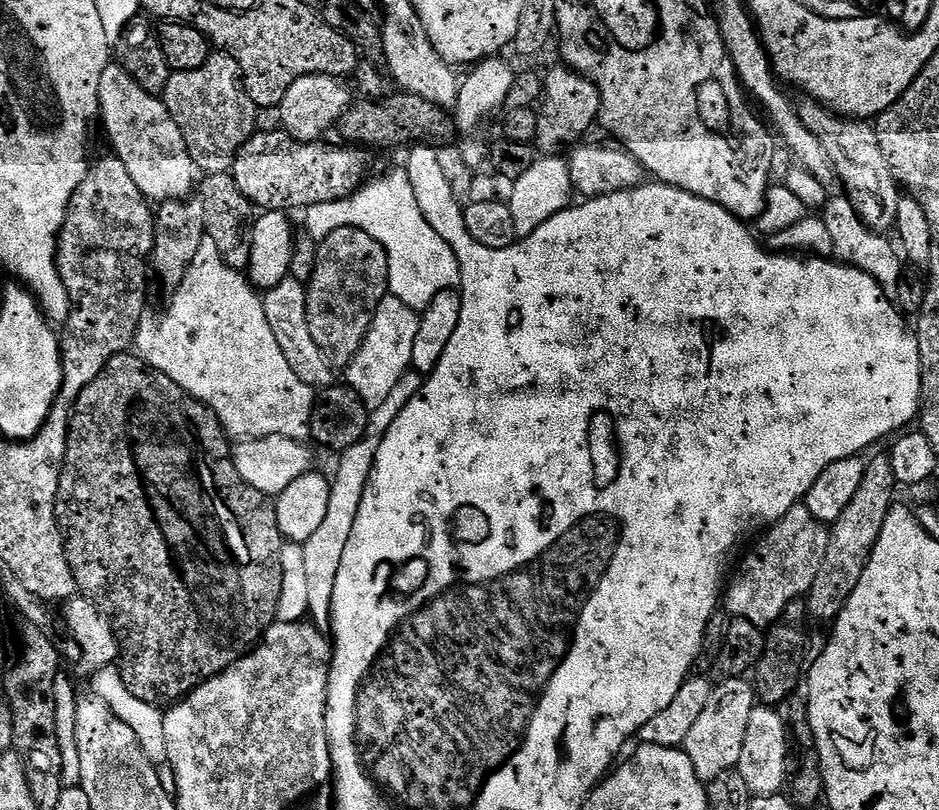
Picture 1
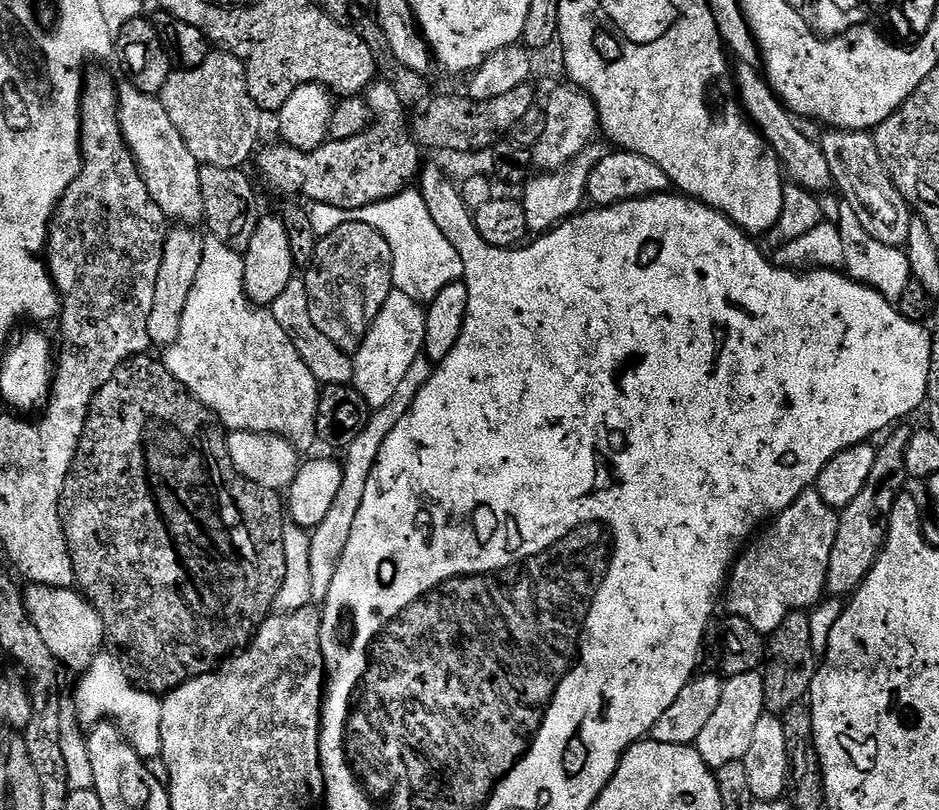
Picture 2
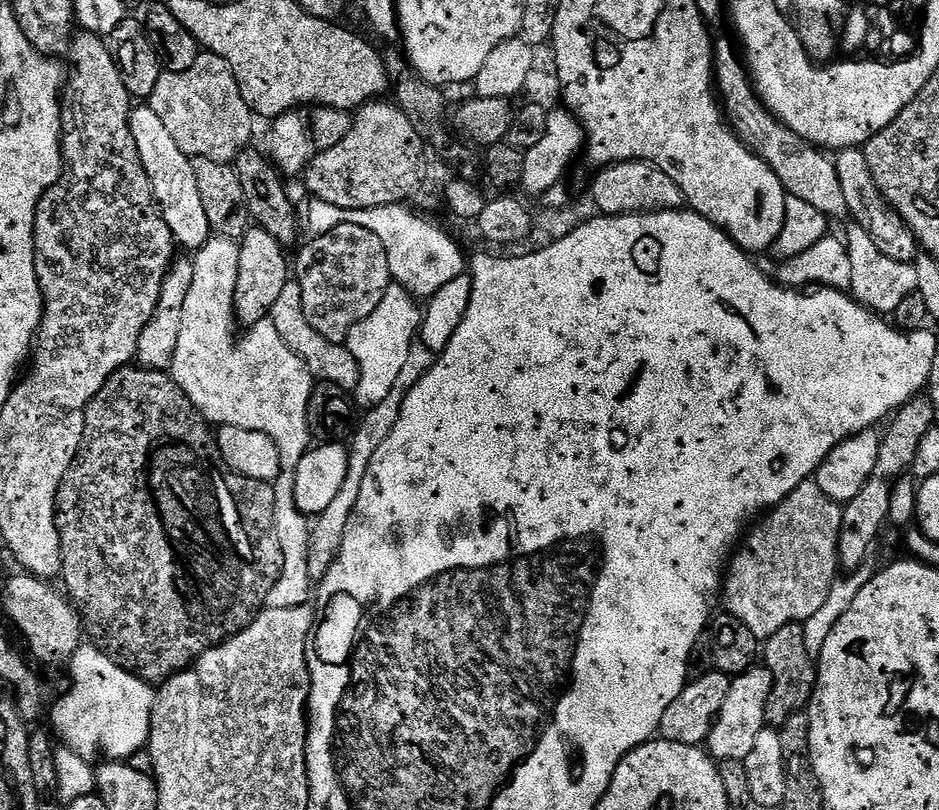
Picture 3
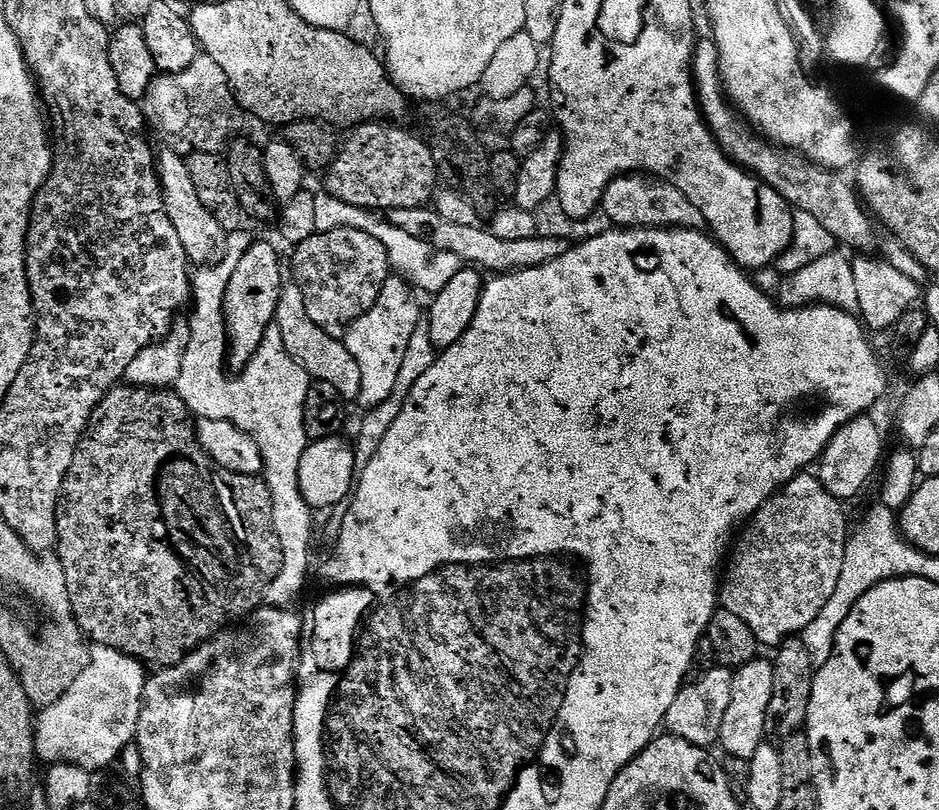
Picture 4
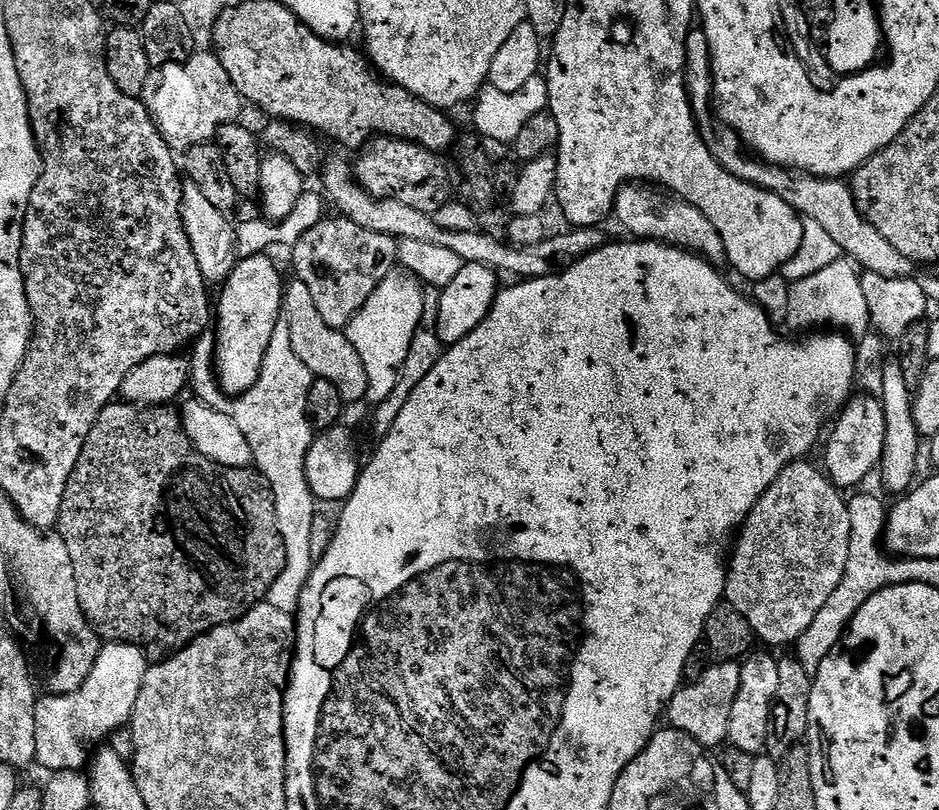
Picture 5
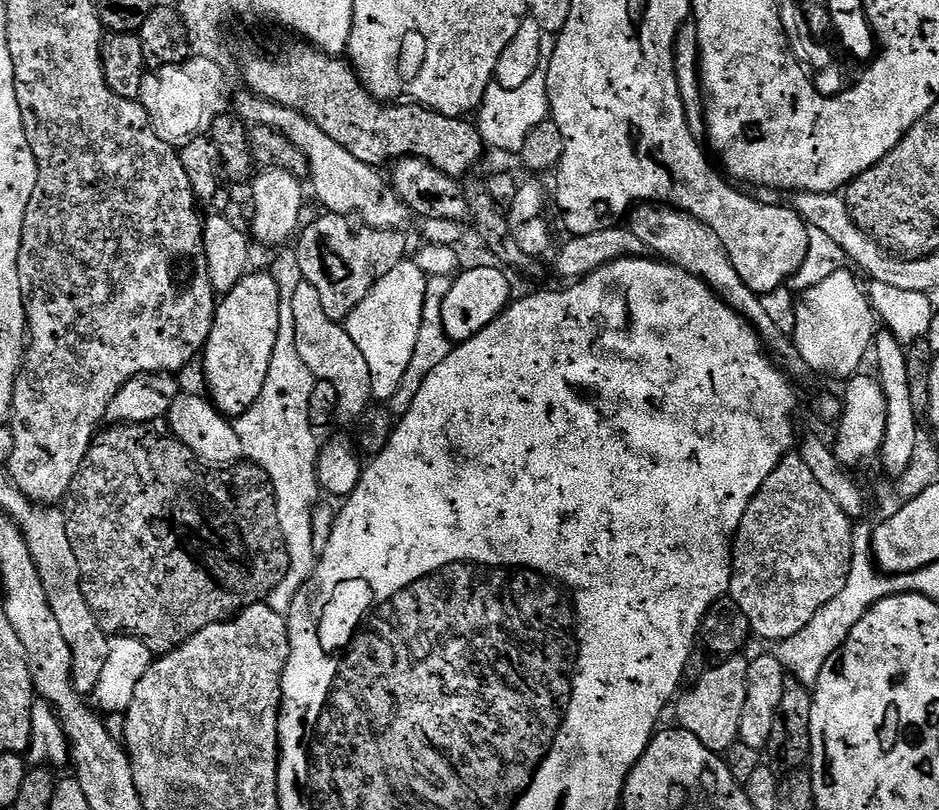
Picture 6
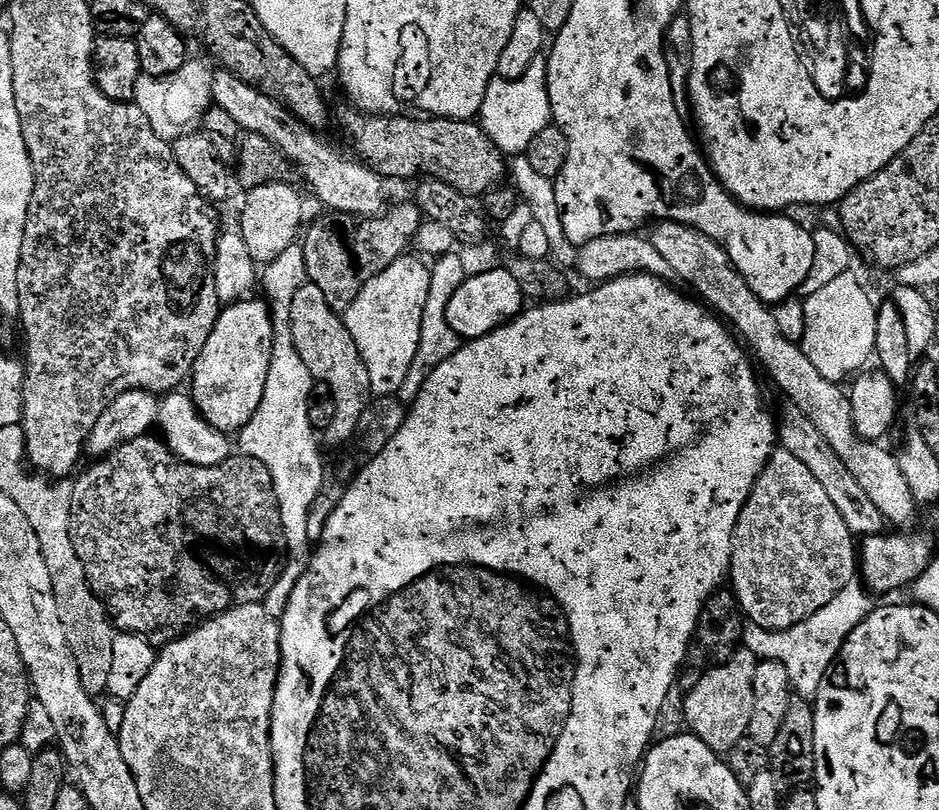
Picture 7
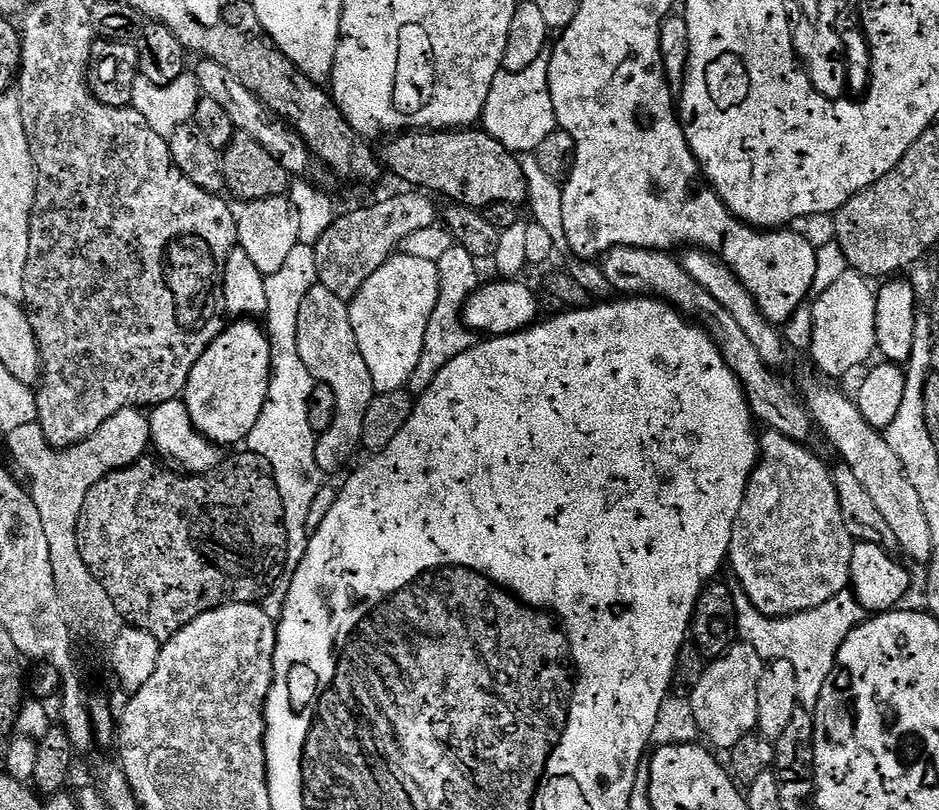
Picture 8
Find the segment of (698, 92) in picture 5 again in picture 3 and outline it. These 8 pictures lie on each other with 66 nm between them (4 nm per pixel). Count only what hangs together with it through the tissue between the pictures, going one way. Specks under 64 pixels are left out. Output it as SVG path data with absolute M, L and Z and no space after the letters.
M717 41L713 47L713 71L716 90L732 132L756 156L770 166L778 180L782 182L785 193L808 202L827 218L848 216L846 198L842 195L842 186L838 182L835 163L828 160L821 149L794 134L761 103L755 93L743 61L738 60L731 44Z

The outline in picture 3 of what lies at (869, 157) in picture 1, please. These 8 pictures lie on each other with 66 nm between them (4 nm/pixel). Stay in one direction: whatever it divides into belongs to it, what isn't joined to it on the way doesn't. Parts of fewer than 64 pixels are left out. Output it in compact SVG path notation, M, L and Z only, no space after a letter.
M841 148L835 153L834 163L838 182L842 186L842 195L846 198L848 216L856 219L855 227L868 234L871 241L887 257L895 262L912 264L918 256L916 235L908 231L904 219L889 206L884 195L878 190L863 151L860 148Z

